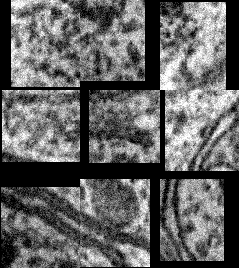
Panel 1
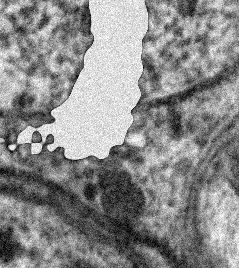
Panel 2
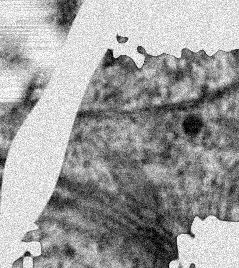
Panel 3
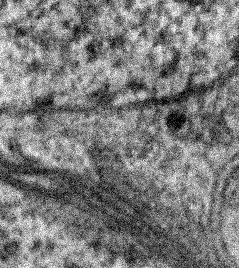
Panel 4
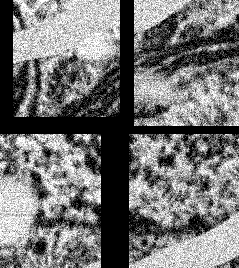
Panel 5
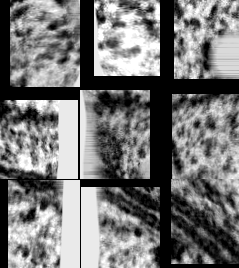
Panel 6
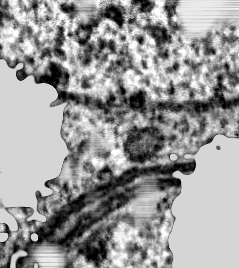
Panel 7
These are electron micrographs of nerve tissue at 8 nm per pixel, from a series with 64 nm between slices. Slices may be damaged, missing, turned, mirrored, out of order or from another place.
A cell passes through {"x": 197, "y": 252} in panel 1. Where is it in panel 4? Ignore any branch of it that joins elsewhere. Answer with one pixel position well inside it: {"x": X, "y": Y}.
{"x": 238, "y": 238}

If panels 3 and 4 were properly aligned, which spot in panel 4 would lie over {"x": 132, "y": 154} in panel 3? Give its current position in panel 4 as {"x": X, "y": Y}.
{"x": 115, "y": 148}

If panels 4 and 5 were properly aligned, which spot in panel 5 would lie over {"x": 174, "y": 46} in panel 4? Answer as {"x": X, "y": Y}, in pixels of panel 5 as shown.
{"x": 36, "y": 163}

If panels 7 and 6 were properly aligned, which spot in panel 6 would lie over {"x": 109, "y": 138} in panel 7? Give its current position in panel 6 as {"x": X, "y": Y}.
{"x": 135, "y": 137}

